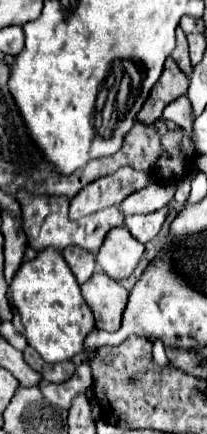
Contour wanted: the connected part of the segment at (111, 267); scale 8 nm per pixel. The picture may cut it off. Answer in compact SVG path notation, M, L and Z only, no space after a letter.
M118 226L106 234L106 240L98 250L96 262L108 276L112 276L114 280L122 280L132 274L142 252L144 244L130 236L124 226Z

